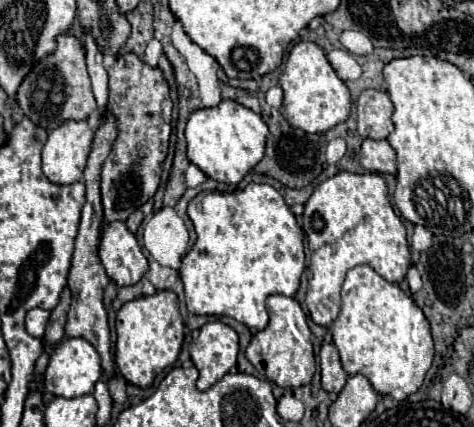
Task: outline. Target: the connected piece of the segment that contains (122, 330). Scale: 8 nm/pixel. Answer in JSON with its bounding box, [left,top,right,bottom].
[114,290,184,388]

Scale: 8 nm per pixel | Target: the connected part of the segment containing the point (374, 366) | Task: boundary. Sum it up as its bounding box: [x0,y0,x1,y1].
[330,266,434,400]

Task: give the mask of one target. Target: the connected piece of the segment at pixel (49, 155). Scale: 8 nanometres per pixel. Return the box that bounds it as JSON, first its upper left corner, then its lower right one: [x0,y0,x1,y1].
[42,120,94,186]

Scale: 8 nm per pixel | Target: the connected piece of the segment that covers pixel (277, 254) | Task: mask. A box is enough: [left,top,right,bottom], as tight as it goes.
[180,182,306,332]

